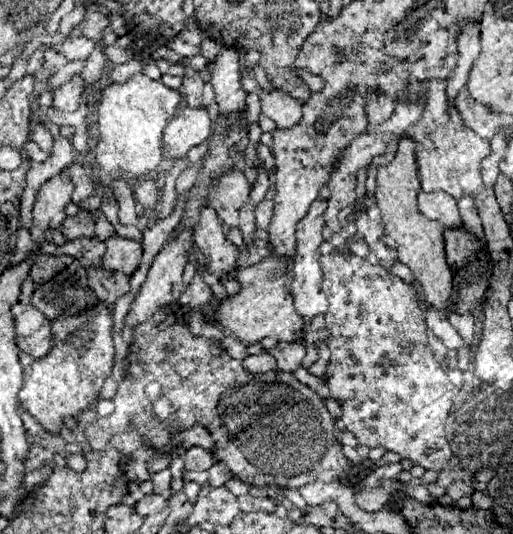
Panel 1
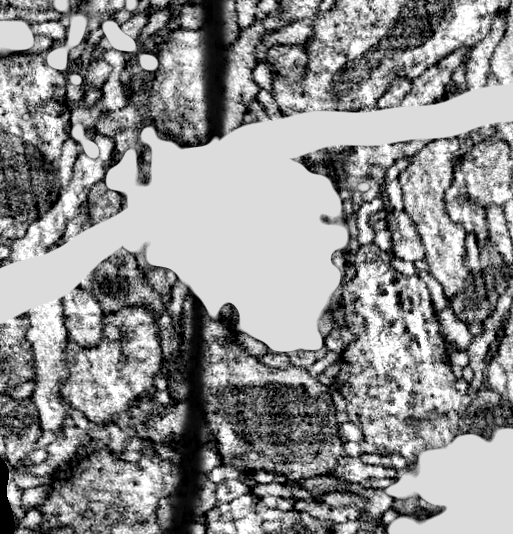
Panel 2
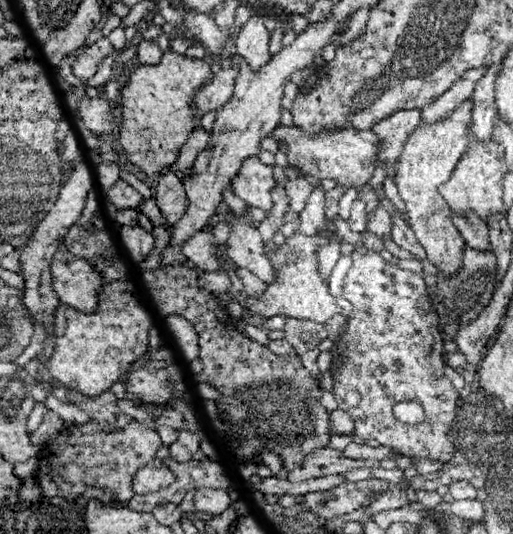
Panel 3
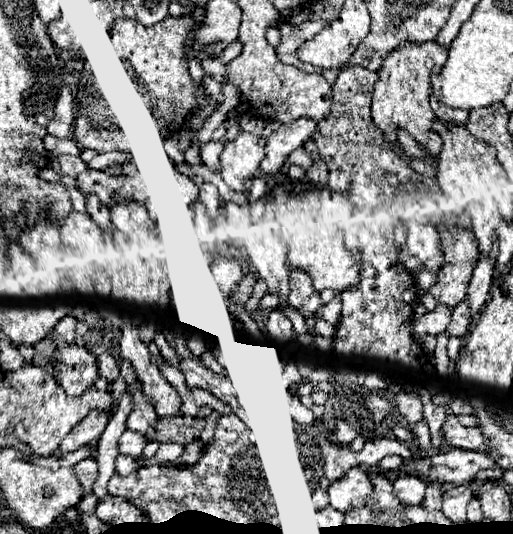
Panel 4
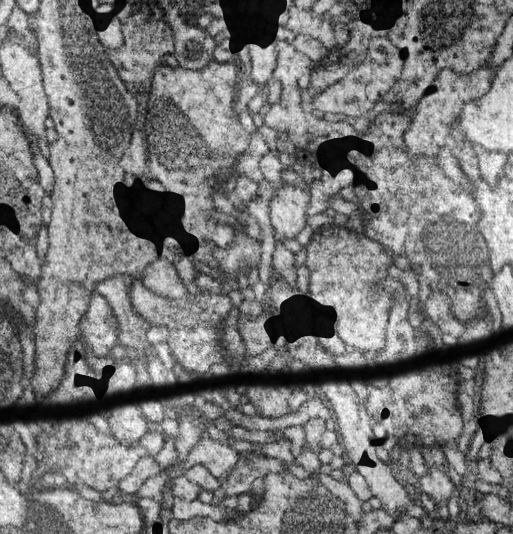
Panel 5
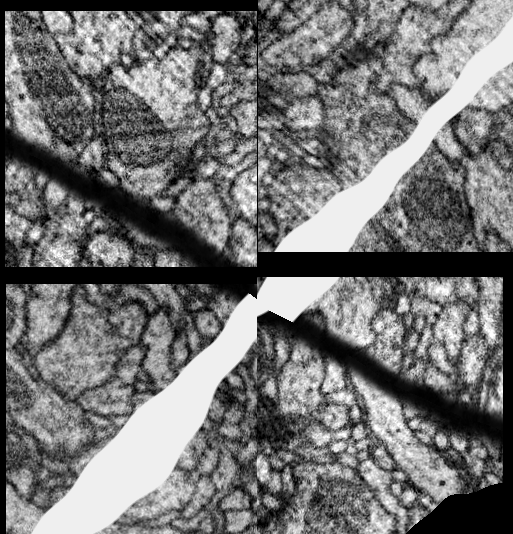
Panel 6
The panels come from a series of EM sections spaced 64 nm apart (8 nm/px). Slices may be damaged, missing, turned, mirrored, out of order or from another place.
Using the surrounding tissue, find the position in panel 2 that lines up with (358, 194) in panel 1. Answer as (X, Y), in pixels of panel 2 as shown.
(385, 193)

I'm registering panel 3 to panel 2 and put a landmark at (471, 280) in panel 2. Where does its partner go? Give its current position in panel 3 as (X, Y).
(469, 274)

